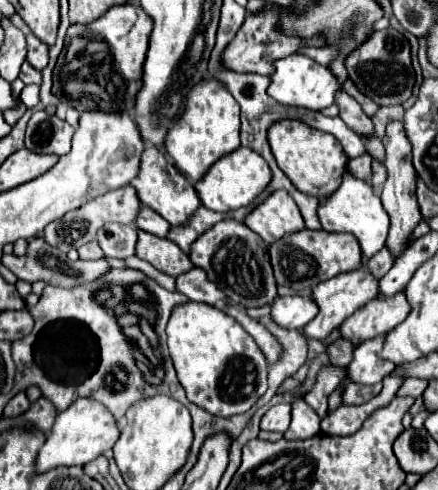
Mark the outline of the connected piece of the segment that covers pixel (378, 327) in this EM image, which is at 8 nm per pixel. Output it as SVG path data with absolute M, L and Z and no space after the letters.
M400 291L400 295L392 295L392 299L372 299L364 307L358 307L354 315L350 315L342 325L342 337L350 339L354 345L360 345L366 339L392 331L410 311L410 303Z

